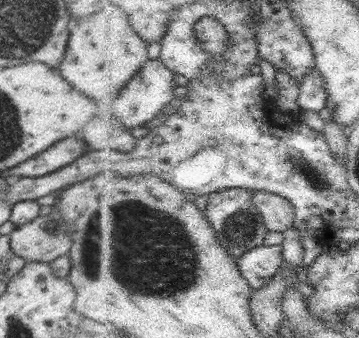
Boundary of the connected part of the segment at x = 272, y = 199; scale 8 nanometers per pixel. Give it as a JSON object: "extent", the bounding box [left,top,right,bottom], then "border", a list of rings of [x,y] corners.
{"extent":[254,190,297,235],"border":[[[254,190],[254,201],[264,215],[269,231],[281,232],[285,235],[289,229],[293,229],[292,227],[296,225],[297,208],[291,199],[267,190]]]}

